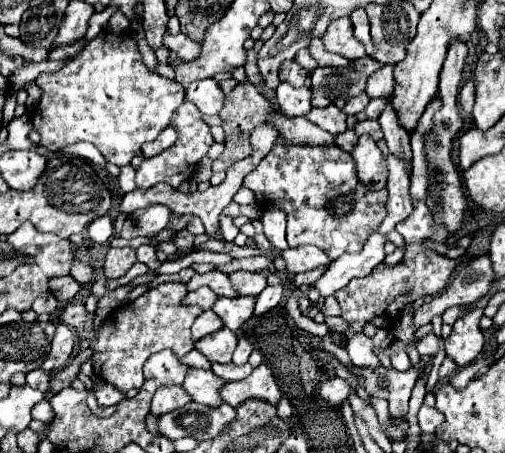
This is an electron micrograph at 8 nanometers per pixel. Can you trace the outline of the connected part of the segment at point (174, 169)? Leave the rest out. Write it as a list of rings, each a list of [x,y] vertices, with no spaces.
[[[187,99],[179,106],[177,114],[171,118],[171,126],[173,126],[173,128],[177,130],[177,134],[179,134],[177,142],[175,142],[169,150],[161,152],[159,156],[143,160],[143,164],[141,164],[139,170],[137,170],[137,180],[135,180],[135,182],[137,182],[137,188],[147,190],[147,188],[151,188],[151,186],[155,186],[155,184],[159,184],[159,182],[169,182],[169,184],[177,190],[183,182],[191,180],[191,176],[193,176],[191,172],[195,170],[197,162],[209,152],[211,144],[215,142],[215,140],[213,140],[213,134],[211,134],[211,128],[203,122],[203,114],[201,114],[195,104]]]

